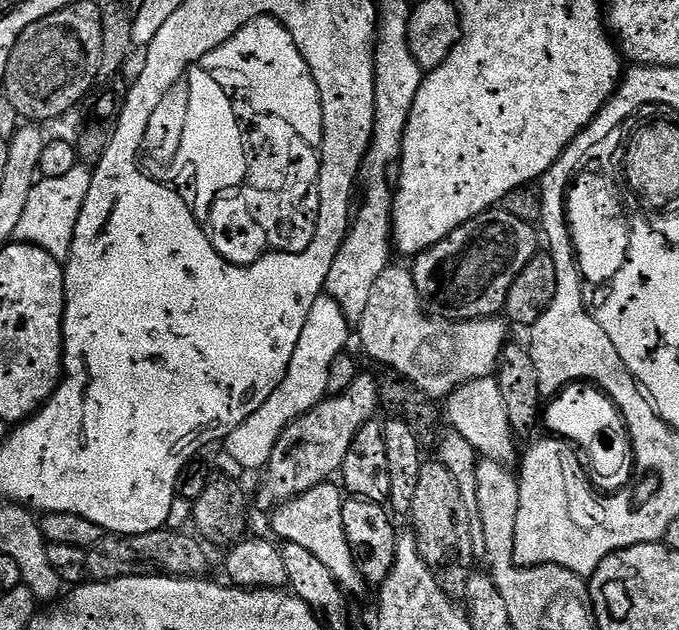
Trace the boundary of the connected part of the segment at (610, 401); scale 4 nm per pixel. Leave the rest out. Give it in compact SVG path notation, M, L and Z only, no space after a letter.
M569 377L563 385L553 389L553 395L542 412L542 426L542 436L562 438L568 446L578 450L582 474L590 488L614 488L626 480L628 468L620 466L635 449L632 425L619 401L606 394L598 382Z

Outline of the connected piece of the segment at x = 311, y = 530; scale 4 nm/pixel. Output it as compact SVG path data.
M325 482L316 488L306 490L301 496L284 501L271 513L271 516L273 515L271 535L281 541L310 550L310 554L314 554L314 558L319 558L326 565L326 570L334 574L334 578L345 593L355 597L354 595L360 596L364 591L369 591L370 585L358 570L356 559L350 550L350 542L346 540L346 526L342 526L342 506L345 497L340 496L341 489L337 488L332 482Z

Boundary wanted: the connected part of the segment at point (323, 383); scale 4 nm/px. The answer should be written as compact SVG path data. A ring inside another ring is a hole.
M322 294L314 306L310 306L310 314L306 314L306 326L302 326L302 338L298 338L298 346L294 346L294 358L290 358L290 366L282 382L272 391L270 398L266 398L266 402L262 402L262 406L258 406L258 410L243 420L223 441L223 451L228 452L243 470L267 469L268 459L282 430L329 395L327 382L330 364L345 351L348 328L350 322L334 298Z

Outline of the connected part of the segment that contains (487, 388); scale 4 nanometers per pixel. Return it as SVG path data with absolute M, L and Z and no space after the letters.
M492 377L468 380L459 384L446 398L446 420L452 423L451 431L455 435L466 438L470 446L474 446L481 457L497 460L500 464L509 465L517 459L517 437L512 430L512 423L506 414L506 402L502 402L502 390L498 390L498 382Z

